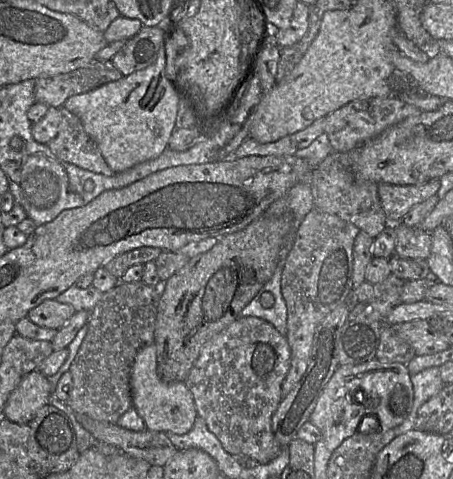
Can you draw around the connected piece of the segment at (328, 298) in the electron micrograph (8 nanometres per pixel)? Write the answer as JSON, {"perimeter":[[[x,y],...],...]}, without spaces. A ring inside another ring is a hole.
{"perimeter":[[[313,208],[298,225],[284,262],[281,291],[287,308],[290,369],[282,384],[282,398],[301,380],[308,367],[317,326],[352,291],[353,247],[360,232],[354,224]]]}

